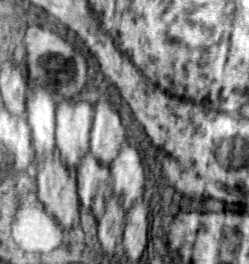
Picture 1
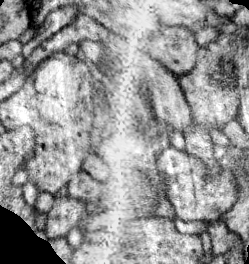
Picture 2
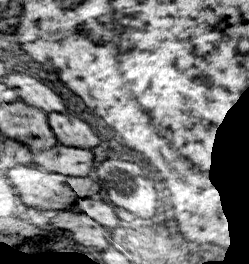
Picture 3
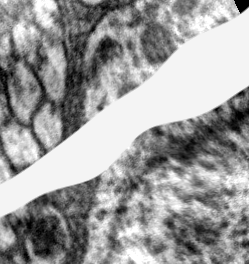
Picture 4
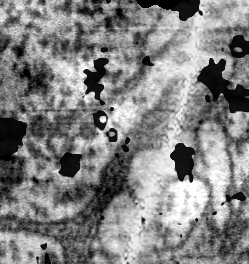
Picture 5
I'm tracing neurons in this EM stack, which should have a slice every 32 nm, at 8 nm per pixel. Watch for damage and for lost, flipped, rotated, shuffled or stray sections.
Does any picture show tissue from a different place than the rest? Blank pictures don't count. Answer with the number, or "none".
2

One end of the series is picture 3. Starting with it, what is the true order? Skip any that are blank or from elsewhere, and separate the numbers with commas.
3, 1, 4, 5

